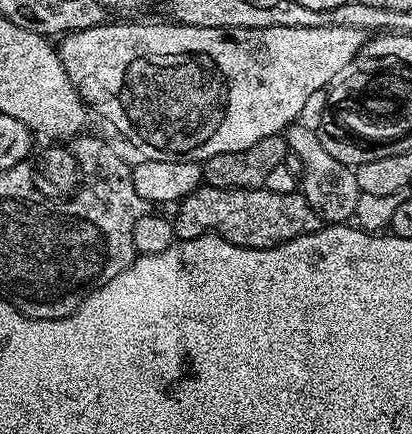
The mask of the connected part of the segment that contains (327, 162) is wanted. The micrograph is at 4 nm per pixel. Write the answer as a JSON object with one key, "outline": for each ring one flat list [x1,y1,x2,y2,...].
{"outline":[[291,124,284,135,287,149,297,154,302,163,300,191,308,206,312,206,314,213,322,217,327,225,346,224,356,210,356,198,359,193,354,168,344,162,336,162,330,150,322,145,321,135,308,130,303,124]]}

